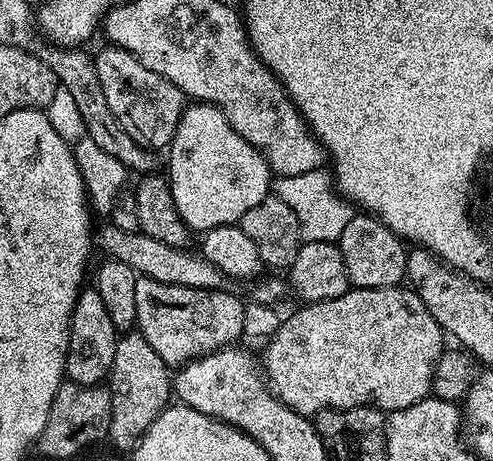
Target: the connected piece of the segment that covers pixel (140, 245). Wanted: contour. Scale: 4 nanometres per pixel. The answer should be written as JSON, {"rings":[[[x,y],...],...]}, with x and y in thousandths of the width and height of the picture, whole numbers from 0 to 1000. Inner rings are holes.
{"rings":[[[223,477],[211,479],[195,499],[195,534],[209,542],[215,555],[227,555],[260,581],[268,581],[274,594],[294,599],[308,607],[325,607],[325,616],[357,616],[373,625],[406,625],[408,629],[456,629],[462,605],[438,573],[430,573],[412,551],[385,544],[385,538],[331,529],[327,521],[308,521],[308,512],[286,503],[252,503],[229,488]]]}

